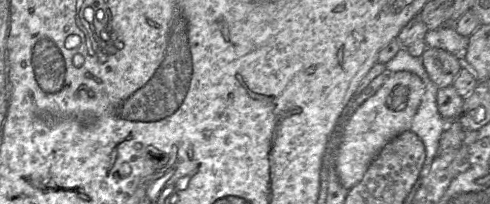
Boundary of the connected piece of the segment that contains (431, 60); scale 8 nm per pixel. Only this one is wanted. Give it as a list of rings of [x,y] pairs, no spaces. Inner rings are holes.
[[[426,47],[421,59],[429,78],[438,89],[451,86],[461,70],[461,61],[440,48]]]

